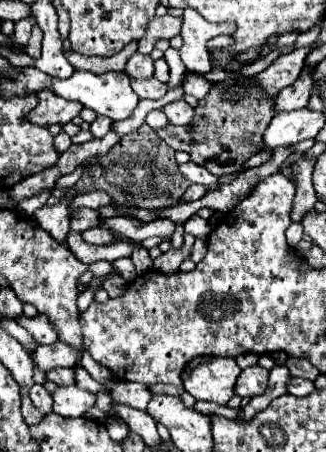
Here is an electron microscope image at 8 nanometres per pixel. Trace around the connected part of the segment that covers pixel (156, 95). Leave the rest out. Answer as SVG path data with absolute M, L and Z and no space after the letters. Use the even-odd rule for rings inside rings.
M154 77L140 79L140 81L138 79L130 79L130 85L134 87L134 91L136 91L136 95L140 99L162 99L166 95L166 91L168 91L166 83L160 83Z

